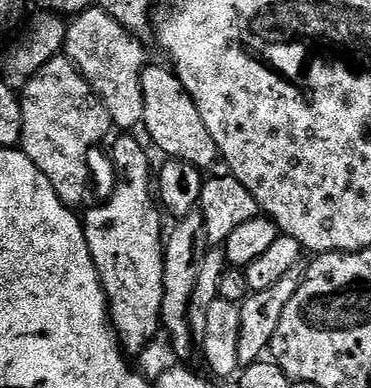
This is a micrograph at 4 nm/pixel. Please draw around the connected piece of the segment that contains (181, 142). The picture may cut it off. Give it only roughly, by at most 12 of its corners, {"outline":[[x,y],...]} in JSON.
{"outline":[[169,66],[143,67],[142,127],[167,160],[219,162]]}

